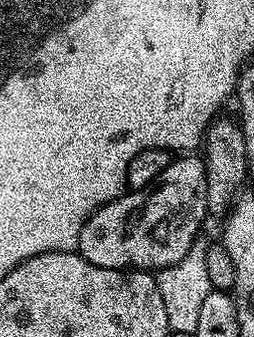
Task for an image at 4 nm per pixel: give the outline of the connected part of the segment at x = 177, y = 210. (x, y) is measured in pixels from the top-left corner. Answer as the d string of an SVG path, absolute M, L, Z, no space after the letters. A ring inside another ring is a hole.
M180 154L171 160L166 166L166 170L162 170L162 174L158 174L158 178L154 178L154 182L150 182L150 186L125 191L119 200L112 200L110 203L102 205L82 226L82 234L78 238L78 251L82 258L86 258L86 262L94 262L94 266L118 268L121 270L161 270L182 262L188 252L193 251L195 244L192 243L195 242L196 235L199 234L200 227L204 224L204 216L207 217L208 215L208 203L206 202L206 166L203 159L196 154Z

